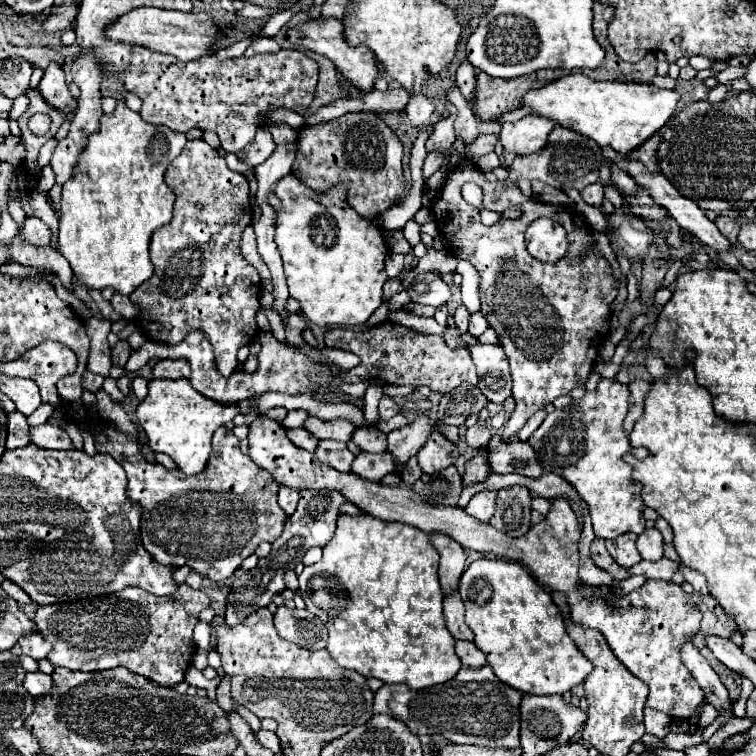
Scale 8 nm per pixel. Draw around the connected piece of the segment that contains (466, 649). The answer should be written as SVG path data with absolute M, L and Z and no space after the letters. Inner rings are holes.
M457 640L455 642L455 652L461 658L463 668L481 668L481 666L487 664L485 654L471 640Z

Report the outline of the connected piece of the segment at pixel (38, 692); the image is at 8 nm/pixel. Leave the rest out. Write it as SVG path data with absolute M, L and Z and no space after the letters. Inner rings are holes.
M25 672L23 686L31 696L45 696L45 692L49 692L51 684L53 684L53 680L45 672Z

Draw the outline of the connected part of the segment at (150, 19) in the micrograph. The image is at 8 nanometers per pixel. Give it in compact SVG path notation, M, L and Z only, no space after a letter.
M135 8L119 18L115 18L105 30L105 36L113 42L139 44L153 52L173 54L179 60L195 60L209 54L211 44L219 38L219 28L209 14L185 14L177 10L159 10L159 8Z

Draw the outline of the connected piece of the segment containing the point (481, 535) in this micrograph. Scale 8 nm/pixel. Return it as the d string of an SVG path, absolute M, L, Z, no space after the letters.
M259 414L249 424L249 456L251 460L265 468L279 484L295 488L295 490L339 490L345 494L345 498L353 504L357 504L363 512L385 520L385 522L403 522L411 524L423 532L443 532L451 538L455 538L465 550L475 550L483 554L493 554L497 558L507 558L525 564L533 576L547 584L553 590L559 590L567 596L571 618L577 624L589 626L599 630L605 640L609 642L615 656L625 664L625 668L643 680L649 686L649 696L645 706L655 708L659 712L665 712L671 720L689 720L695 712L695 708L705 698L705 690L693 680L691 672L685 668L685 664L679 658L679 646L687 636L695 636L701 620L701 628L695 636L697 646L705 644L705 636L717 634L723 638L729 638L735 630L733 620L725 616L721 606L717 608L717 600L712 595L702 595L694 592L692 598L697 605L693 604L691 594L683 592L679 584L665 582L665 580L647 580L641 588L629 592L627 596L617 596L609 586L587 586L579 578L579 538L581 528L575 510L571 508L567 498L555 496L551 498L549 514L529 528L529 532L521 538L509 538L503 532L495 530L493 526L479 522L477 518L465 514L463 508L457 506L443 506L443 504L429 504L425 502L415 490L407 486L381 486L377 482L369 482L353 472L339 472L331 466L321 464L313 454L305 452L303 448L297 448L287 438L287 428L281 426L279 420L273 420L269 416Z

